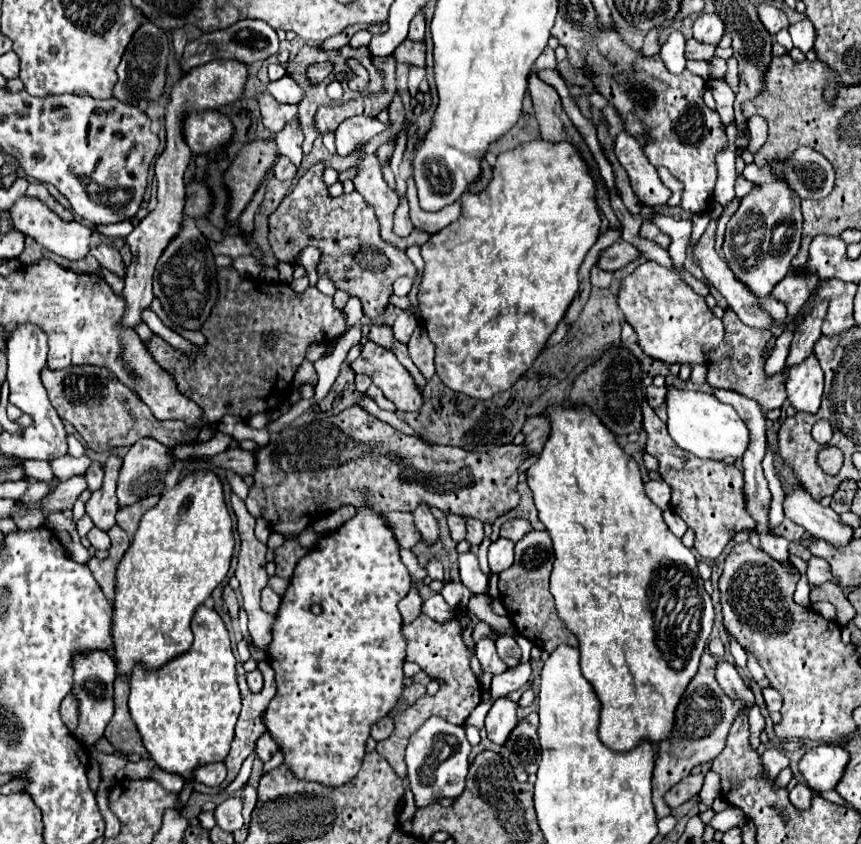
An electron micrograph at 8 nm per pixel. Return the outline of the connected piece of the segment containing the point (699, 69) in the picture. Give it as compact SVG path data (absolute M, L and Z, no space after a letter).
M687 60L687 70L691 70L693 74L697 74L697 76L701 76L703 80L711 80L713 78L713 74L711 74L711 62L709 60Z

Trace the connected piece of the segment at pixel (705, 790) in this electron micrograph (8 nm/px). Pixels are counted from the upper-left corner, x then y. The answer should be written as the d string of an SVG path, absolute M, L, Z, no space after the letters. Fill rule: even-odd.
M709 770L709 772L705 774L705 784L703 784L701 792L699 792L699 798L701 798L703 804L711 806L717 796L721 796L721 780L719 780L719 776L717 776L715 772Z

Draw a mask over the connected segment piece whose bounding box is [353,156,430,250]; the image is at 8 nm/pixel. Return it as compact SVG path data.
M375 156L371 160L361 160L357 170L359 172L353 178L355 190L375 208L375 214L381 224L381 236L387 242L391 242L403 250L407 250L413 244L420 246L425 244L430 238L426 232L414 229L408 238L399 238L393 234L393 212L395 212L395 204L399 204L399 198L397 198L395 190L391 190L387 186L387 182L381 174L379 160L375 160Z

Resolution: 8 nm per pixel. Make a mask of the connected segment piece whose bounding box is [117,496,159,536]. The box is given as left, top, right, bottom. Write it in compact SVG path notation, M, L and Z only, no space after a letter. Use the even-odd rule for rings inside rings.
M147 496L147 498L143 498L143 500L139 500L139 502L127 506L127 508L121 508L121 510L117 512L117 524L119 524L129 536L133 536L135 530L137 530L137 526L139 526L141 516L143 516L149 508L153 508L157 502L159 502L159 496Z

